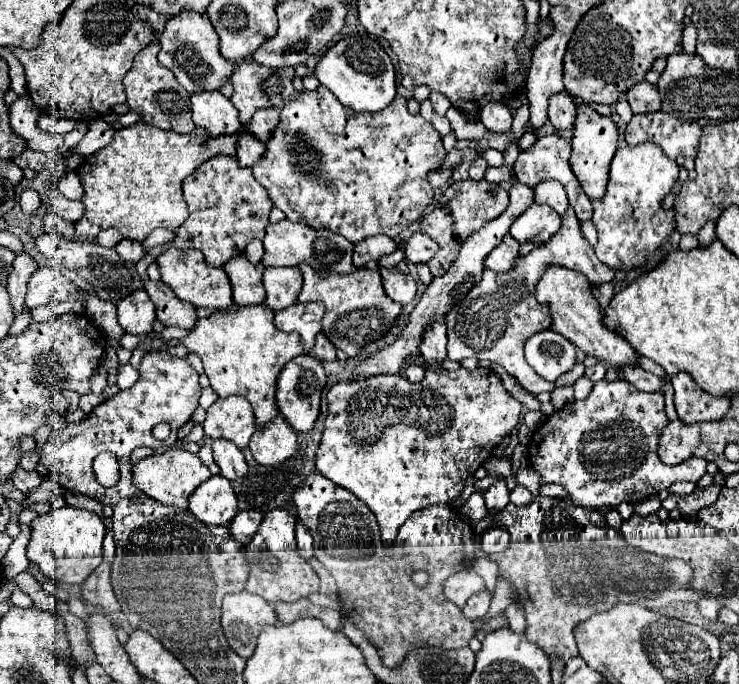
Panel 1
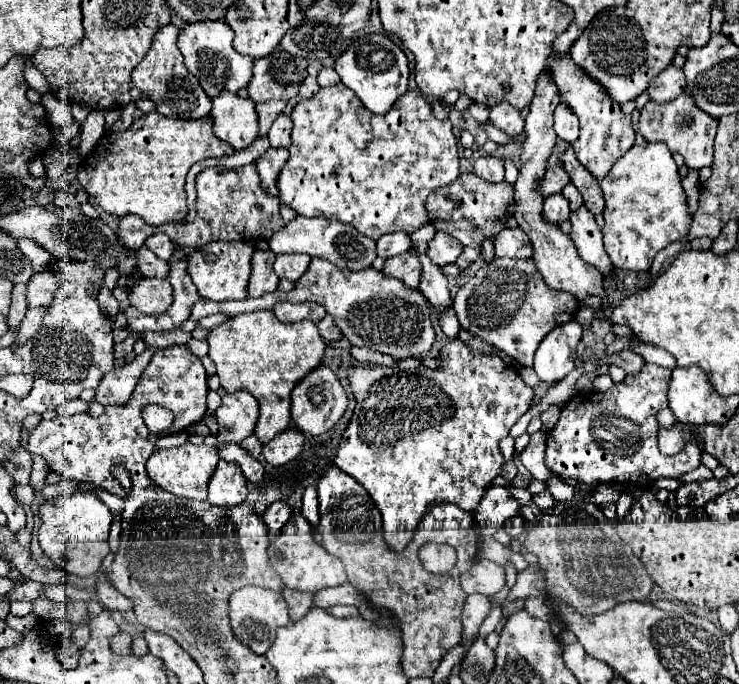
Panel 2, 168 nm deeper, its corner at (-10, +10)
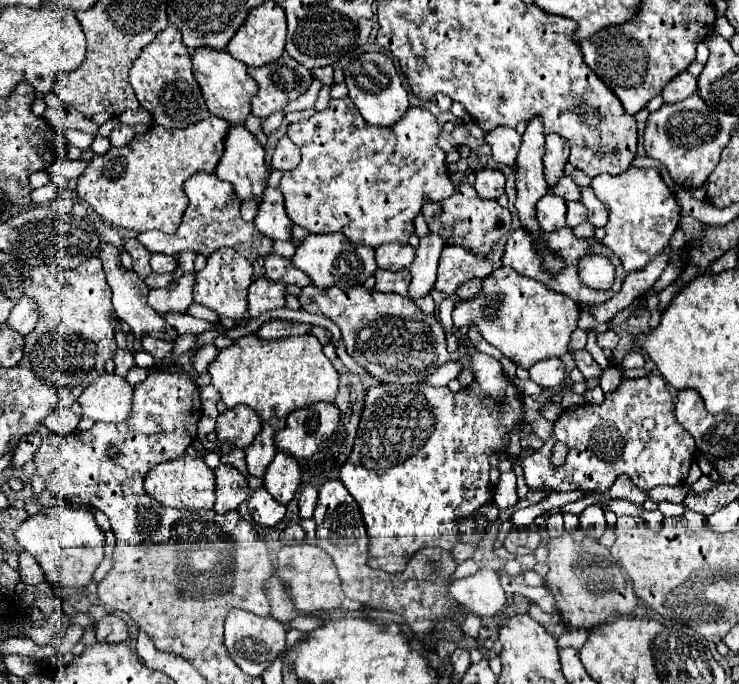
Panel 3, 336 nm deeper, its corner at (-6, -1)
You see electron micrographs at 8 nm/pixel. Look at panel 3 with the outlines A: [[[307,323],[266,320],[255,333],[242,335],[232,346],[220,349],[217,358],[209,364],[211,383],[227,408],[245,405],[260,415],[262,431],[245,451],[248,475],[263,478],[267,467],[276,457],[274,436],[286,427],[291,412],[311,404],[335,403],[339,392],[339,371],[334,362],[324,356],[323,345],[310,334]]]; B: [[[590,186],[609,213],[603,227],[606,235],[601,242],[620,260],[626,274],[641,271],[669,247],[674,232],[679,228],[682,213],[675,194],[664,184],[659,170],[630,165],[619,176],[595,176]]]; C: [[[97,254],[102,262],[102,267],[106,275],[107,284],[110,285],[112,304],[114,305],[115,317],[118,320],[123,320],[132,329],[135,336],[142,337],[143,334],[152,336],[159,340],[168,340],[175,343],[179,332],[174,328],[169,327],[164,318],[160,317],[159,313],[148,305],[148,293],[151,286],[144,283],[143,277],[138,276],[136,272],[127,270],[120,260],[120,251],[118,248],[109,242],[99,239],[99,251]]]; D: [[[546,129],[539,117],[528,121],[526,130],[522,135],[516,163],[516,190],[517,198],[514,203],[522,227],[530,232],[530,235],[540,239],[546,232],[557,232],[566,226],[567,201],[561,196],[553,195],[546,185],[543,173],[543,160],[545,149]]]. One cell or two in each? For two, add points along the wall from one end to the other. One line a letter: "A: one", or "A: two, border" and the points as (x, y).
A: two, border (308, 333), (289, 335), (276, 339), (262, 339), (254, 335)
B: one
C: one
D: two, border (549, 191), (535, 204), (534, 215), (542, 234)

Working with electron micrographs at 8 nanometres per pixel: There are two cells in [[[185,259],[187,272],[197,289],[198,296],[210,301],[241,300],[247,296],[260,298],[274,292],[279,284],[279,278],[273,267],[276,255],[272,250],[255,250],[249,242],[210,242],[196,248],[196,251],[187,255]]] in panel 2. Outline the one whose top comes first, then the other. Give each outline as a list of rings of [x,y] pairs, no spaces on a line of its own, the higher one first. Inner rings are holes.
[[[244,241],[210,242],[196,248],[187,255],[187,272],[198,296],[210,301],[224,302],[247,297],[247,286],[251,273],[251,257],[255,252],[252,243]]]
[[[255,250],[251,257],[251,273],[247,286],[247,296],[260,298],[276,290],[279,278],[274,272],[275,260],[276,255],[272,250]]]

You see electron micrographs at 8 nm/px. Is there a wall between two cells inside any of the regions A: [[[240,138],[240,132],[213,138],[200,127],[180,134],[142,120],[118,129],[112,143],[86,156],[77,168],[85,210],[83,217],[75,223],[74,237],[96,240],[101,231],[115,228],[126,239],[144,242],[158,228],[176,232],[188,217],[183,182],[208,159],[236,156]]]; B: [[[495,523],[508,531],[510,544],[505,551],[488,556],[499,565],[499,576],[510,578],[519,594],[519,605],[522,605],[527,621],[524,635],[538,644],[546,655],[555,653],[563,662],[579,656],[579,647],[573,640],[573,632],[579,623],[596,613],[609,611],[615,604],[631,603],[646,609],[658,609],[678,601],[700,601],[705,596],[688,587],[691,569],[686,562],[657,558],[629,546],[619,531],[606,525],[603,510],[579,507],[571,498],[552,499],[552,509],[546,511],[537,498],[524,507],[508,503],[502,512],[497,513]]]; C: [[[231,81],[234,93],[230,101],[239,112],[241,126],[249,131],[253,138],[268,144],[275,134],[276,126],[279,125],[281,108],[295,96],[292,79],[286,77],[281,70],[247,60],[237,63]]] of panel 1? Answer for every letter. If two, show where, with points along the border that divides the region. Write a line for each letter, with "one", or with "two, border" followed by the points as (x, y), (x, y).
A: one
B: one
C: two, border (280, 108), (260, 108), (251, 117), (245, 128)

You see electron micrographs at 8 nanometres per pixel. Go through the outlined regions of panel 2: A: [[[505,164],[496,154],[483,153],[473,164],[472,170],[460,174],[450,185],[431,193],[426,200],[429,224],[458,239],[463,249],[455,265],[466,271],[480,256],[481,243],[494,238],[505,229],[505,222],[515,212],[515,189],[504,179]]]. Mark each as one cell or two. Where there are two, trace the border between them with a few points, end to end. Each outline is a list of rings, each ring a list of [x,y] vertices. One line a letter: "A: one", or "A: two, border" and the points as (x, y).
A: two, border (470, 170), (491, 183), (503, 180)

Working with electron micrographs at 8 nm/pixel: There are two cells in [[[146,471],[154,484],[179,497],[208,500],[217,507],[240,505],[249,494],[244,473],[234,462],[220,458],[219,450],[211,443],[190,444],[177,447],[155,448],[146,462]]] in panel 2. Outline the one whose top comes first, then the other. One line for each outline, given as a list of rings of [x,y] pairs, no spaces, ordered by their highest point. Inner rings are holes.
[[[211,443],[190,444],[177,447],[155,448],[146,462],[146,471],[154,484],[179,497],[207,500],[208,483],[220,461],[219,450]]]
[[[220,459],[208,483],[208,502],[217,507],[240,505],[249,494],[244,473],[234,462]]]

